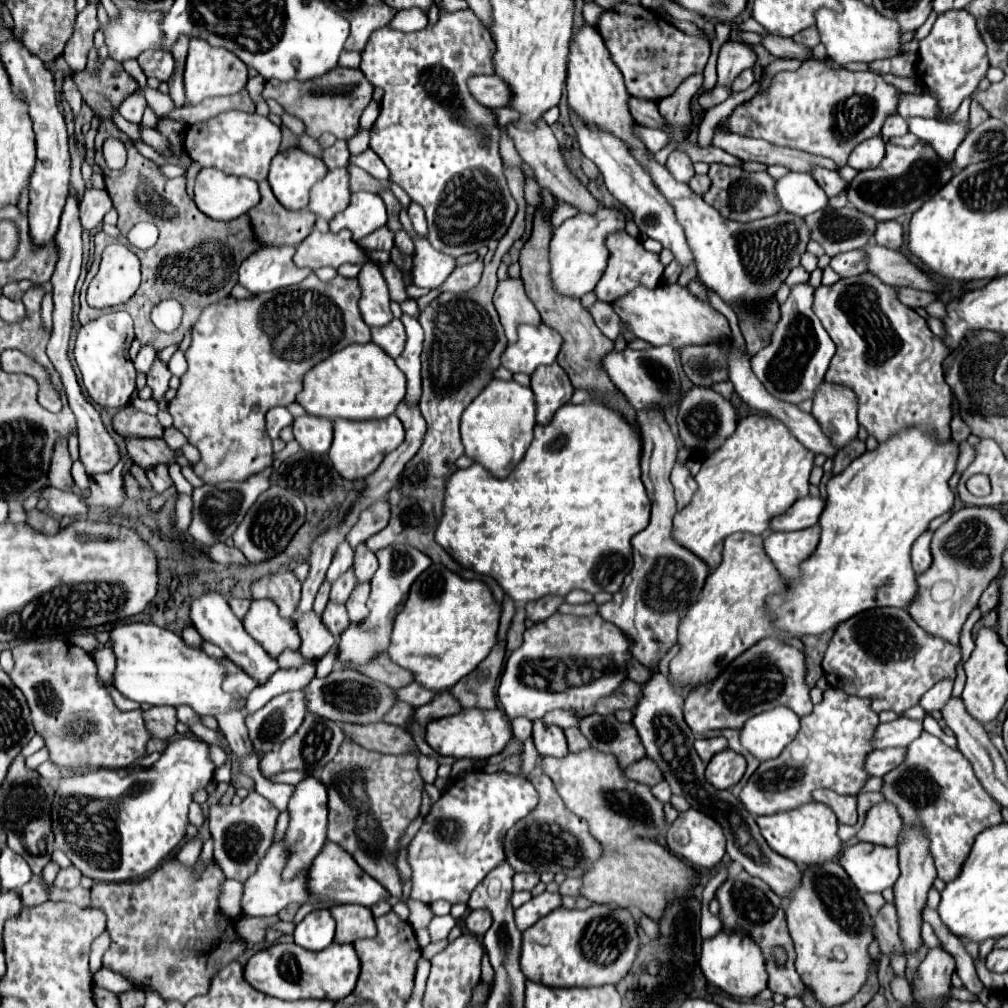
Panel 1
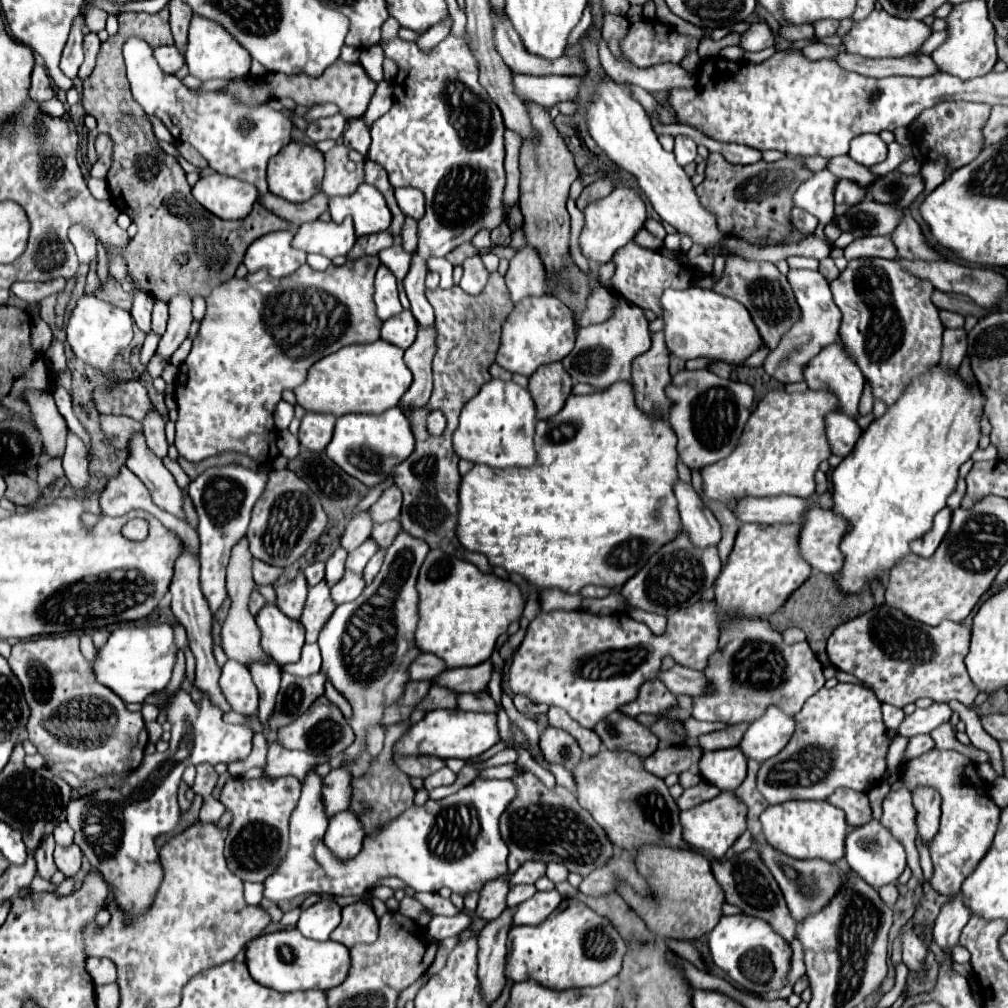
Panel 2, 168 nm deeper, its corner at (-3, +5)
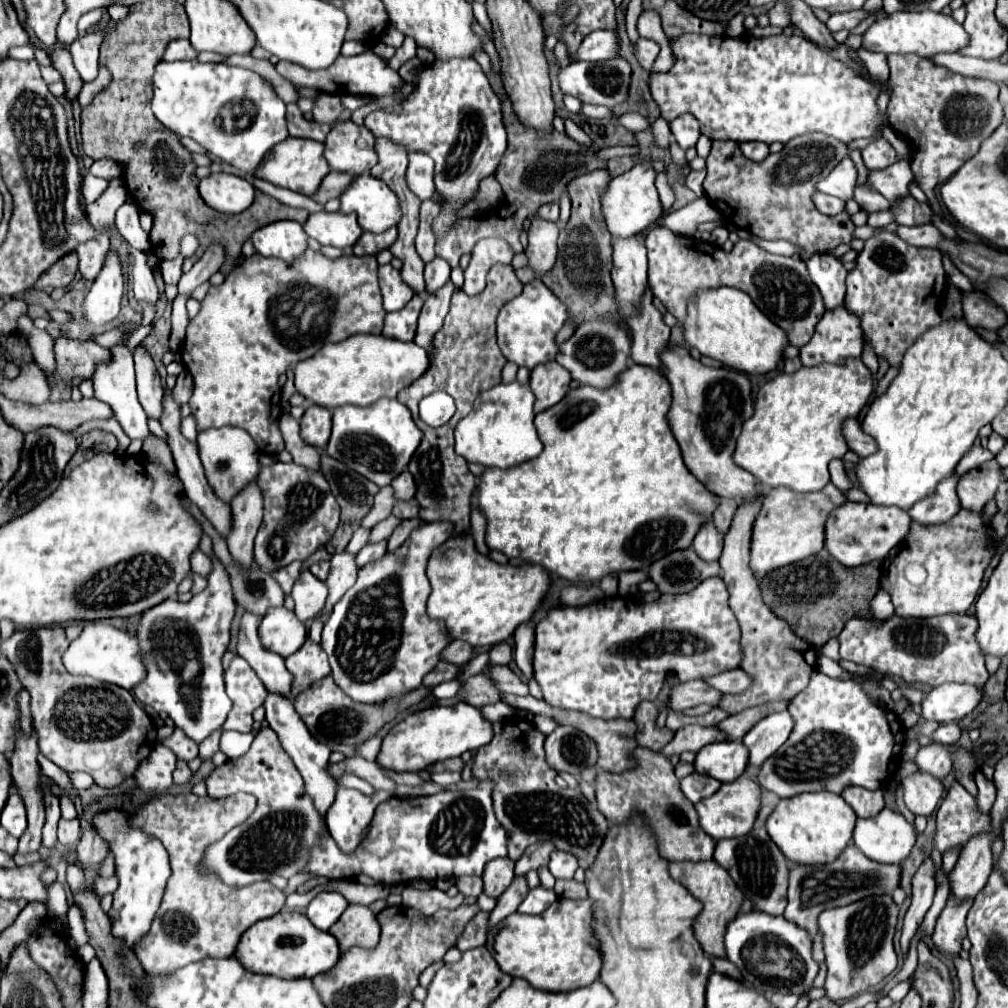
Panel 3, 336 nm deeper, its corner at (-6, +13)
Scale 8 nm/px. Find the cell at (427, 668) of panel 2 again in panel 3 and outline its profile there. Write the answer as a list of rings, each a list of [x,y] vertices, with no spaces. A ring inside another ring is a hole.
[[[453,641],[453,643],[449,643],[449,645],[445,647],[445,651],[441,651],[439,659],[441,659],[441,661],[447,661],[447,663],[461,665],[461,663],[467,663],[467,661],[471,659],[471,653],[473,653],[473,649],[471,649],[467,643],[457,643],[457,641]]]

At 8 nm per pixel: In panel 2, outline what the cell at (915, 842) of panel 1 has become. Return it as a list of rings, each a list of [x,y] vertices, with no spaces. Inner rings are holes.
[[[916,787],[912,791],[914,807],[918,811],[916,823],[918,823],[918,835],[928,843],[936,833],[940,825],[940,795],[934,791],[934,787]]]

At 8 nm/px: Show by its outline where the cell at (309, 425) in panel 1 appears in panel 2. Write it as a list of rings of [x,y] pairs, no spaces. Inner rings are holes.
[[[306,413],[300,425],[300,445],[310,451],[324,451],[334,433],[334,415]]]

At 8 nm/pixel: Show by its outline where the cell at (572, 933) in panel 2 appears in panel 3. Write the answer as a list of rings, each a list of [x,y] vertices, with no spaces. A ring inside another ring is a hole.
[[[559,897],[547,911],[543,911],[541,915],[523,915],[523,913],[513,913],[513,915],[509,915],[507,919],[505,919],[505,923],[501,923],[501,927],[497,927],[497,935],[495,935],[495,943],[487,943],[487,947],[491,949],[491,953],[493,953],[493,949],[495,949],[495,961],[497,961],[497,965],[501,967],[501,971],[505,971],[505,973],[509,973],[511,977],[523,977],[523,979],[527,979],[533,987],[537,987],[537,989],[543,989],[543,991],[569,991],[569,989],[579,989],[579,987],[585,987],[585,985],[591,985],[593,981],[597,981],[597,977],[599,977],[599,973],[601,973],[601,963],[603,963],[603,955],[601,955],[601,949],[599,949],[599,943],[597,943],[597,937],[595,937],[595,931],[593,931],[593,921],[595,921],[595,917],[593,917],[593,901],[587,897],[587,899],[565,899],[565,897]]]

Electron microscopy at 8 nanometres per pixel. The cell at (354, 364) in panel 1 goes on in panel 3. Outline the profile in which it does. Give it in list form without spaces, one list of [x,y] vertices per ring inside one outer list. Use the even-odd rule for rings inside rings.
[[[353,335],[339,343],[325,343],[313,357],[295,365],[297,391],[325,409],[341,405],[371,405],[381,397],[397,397],[397,393],[419,379],[429,367],[425,349],[415,343],[403,343],[385,335]]]

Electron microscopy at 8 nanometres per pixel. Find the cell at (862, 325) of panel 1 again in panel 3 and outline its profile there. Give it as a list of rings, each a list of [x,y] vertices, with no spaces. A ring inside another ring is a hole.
[[[879,233],[865,241],[863,251],[855,261],[855,269],[847,273],[847,295],[845,295],[845,309],[859,317],[865,341],[873,347],[877,357],[883,357],[889,367],[901,367],[905,351],[931,327],[941,323],[939,315],[939,301],[945,289],[947,277],[941,261],[941,253],[937,249],[917,249],[901,243],[895,239],[893,233]]]

